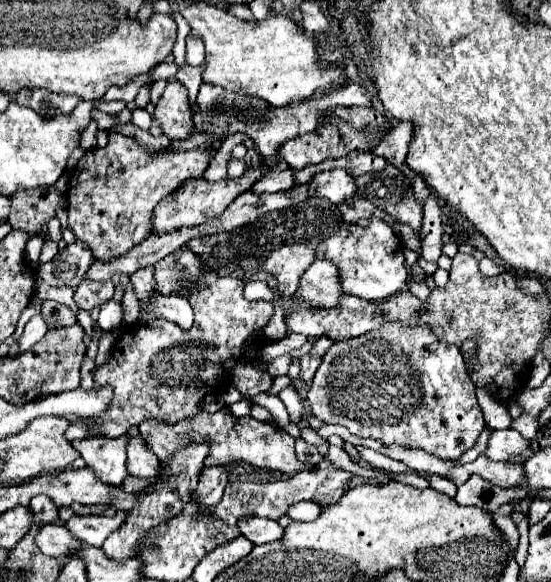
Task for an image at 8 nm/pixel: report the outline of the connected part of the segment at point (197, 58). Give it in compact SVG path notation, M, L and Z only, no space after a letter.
M188 35L186 38L186 63L199 66L204 62L205 51L202 39Z

